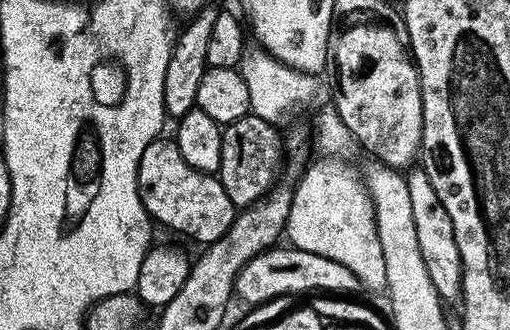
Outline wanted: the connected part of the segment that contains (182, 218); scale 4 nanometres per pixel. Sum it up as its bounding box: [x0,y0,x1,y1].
[138,135,236,247]

